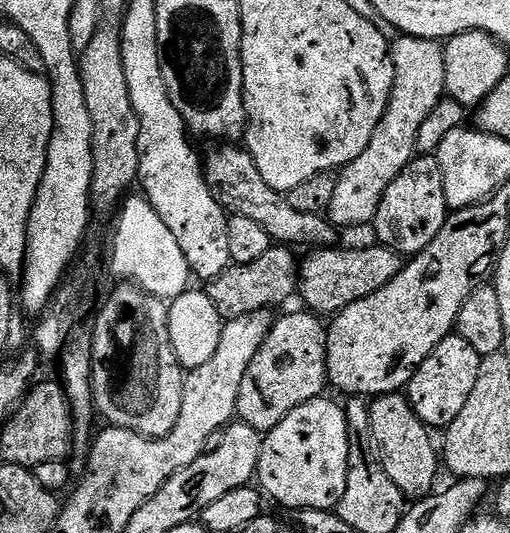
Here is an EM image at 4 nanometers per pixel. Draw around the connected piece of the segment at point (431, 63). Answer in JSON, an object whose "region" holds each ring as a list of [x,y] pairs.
{"region":[[[401,34],[392,41],[395,82],[391,98],[387,102],[387,110],[383,118],[379,118],[379,126],[375,126],[375,134],[371,134],[367,150],[363,150],[363,154],[359,154],[355,162],[340,169],[335,182],[335,195],[331,198],[327,216],[338,229],[372,225],[379,210],[379,202],[383,202],[383,194],[387,194],[387,186],[391,186],[391,182],[395,182],[395,178],[399,178],[399,174],[403,174],[403,170],[414,160],[419,130],[423,127],[423,122],[427,122],[427,114],[431,114],[431,110],[435,110],[435,106],[446,99],[444,53],[440,40]]]}

